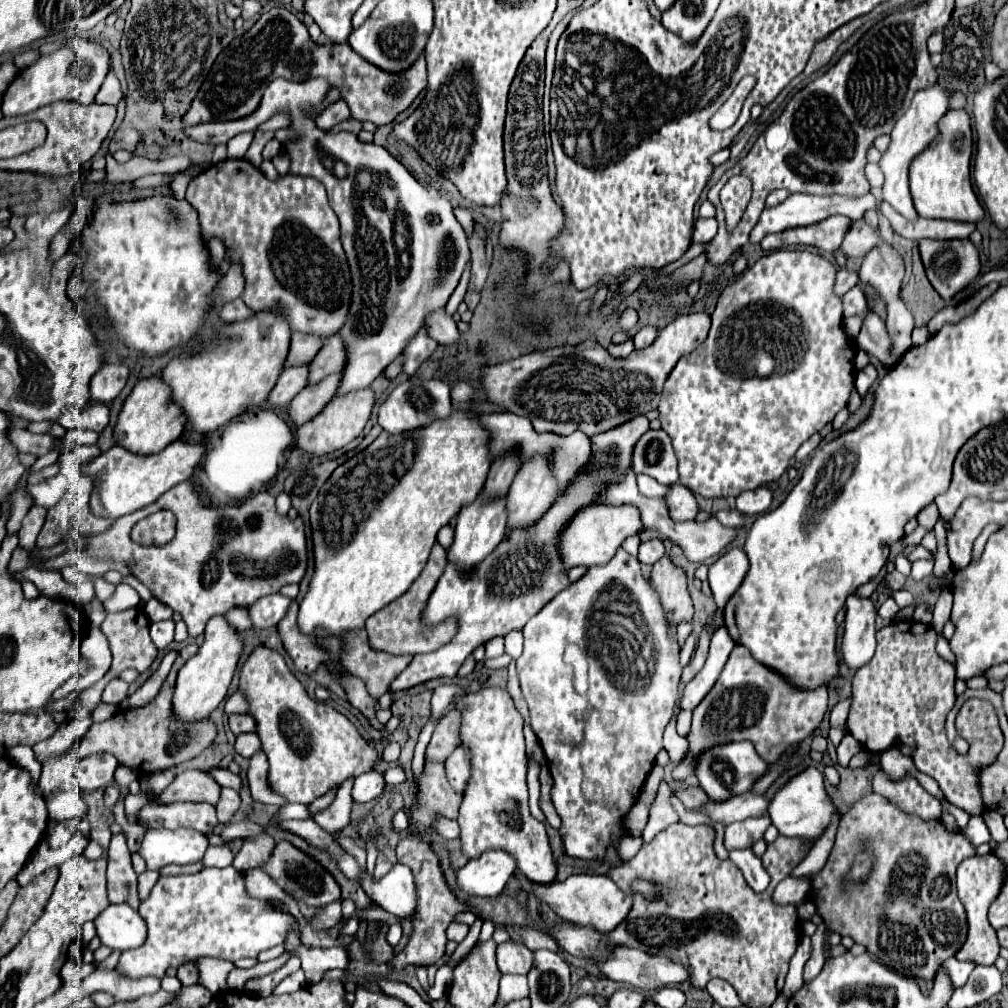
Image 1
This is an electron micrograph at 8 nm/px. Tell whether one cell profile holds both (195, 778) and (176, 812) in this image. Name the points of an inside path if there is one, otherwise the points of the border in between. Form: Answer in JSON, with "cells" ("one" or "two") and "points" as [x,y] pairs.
{"cells":"two","points":[[157,804],[167,805],[168,803],[175,802],[204,802],[211,803],[212,805],[216,806]]}

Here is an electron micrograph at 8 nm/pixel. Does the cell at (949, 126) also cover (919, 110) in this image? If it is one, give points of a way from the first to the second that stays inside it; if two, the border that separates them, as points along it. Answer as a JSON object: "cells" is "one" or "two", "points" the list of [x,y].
{"cells":"two","points":[[913,197],[911,196],[911,188],[909,186],[910,163],[921,152],[924,152],[924,149],[937,137],[937,122],[946,114],[949,108]]}

